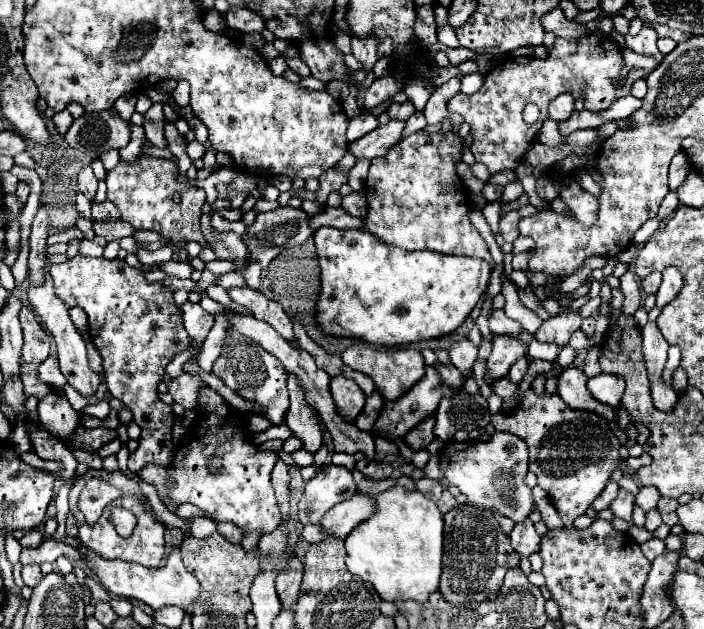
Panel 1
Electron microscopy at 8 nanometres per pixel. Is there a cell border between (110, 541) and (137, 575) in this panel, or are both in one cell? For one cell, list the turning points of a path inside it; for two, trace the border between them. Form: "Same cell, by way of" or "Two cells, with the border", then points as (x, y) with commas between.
Two cells, with the border (78, 544), (106, 560), (120, 559), (124, 562), (141, 564), (149, 569), (161, 567)

